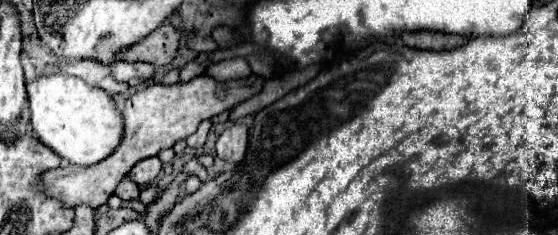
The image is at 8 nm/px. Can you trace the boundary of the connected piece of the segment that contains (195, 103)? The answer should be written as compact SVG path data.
M200 75L190 79L188 83L174 83L162 85L154 83L138 93L134 93L124 105L124 139L120 147L104 161L92 167L78 167L78 165L62 165L58 169L48 171L44 177L44 191L54 199L62 201L68 207L76 207L80 203L90 205L92 209L104 205L108 197L114 193L116 185L122 177L142 159L158 155L162 149L172 147L176 141L186 139L192 135L204 119L220 115L224 111L232 111L238 103L258 95L264 87L264 79L258 75L250 75L248 79L230 79L230 81L216 81L210 75Z

